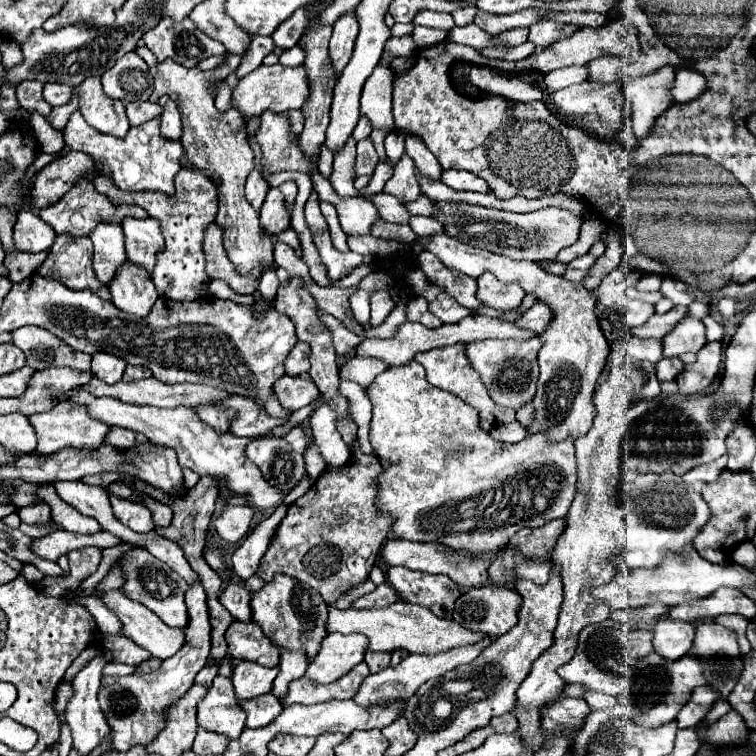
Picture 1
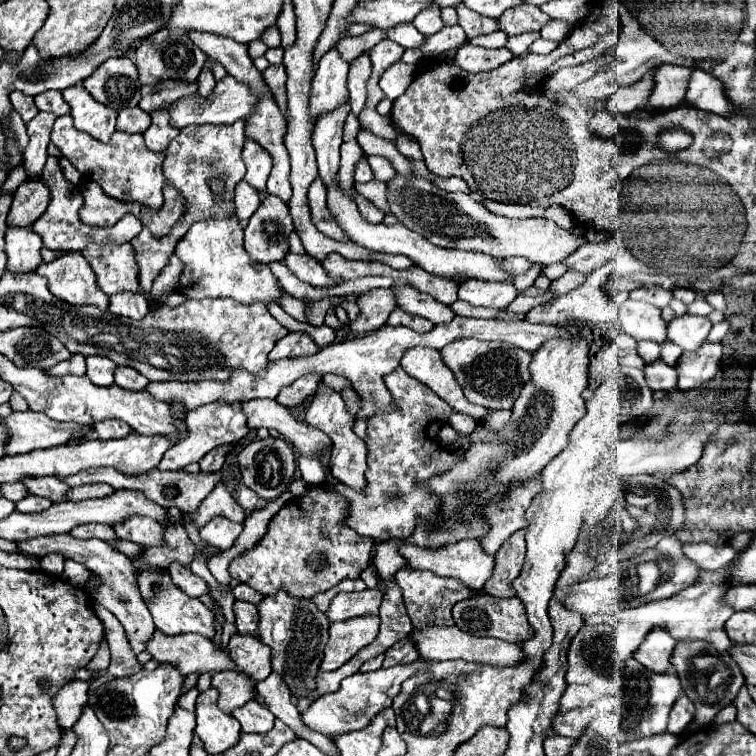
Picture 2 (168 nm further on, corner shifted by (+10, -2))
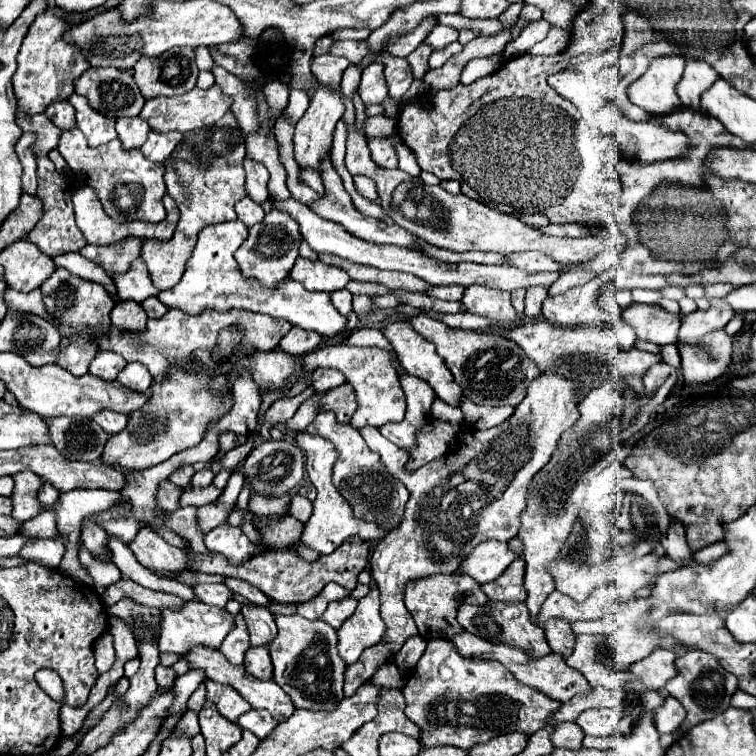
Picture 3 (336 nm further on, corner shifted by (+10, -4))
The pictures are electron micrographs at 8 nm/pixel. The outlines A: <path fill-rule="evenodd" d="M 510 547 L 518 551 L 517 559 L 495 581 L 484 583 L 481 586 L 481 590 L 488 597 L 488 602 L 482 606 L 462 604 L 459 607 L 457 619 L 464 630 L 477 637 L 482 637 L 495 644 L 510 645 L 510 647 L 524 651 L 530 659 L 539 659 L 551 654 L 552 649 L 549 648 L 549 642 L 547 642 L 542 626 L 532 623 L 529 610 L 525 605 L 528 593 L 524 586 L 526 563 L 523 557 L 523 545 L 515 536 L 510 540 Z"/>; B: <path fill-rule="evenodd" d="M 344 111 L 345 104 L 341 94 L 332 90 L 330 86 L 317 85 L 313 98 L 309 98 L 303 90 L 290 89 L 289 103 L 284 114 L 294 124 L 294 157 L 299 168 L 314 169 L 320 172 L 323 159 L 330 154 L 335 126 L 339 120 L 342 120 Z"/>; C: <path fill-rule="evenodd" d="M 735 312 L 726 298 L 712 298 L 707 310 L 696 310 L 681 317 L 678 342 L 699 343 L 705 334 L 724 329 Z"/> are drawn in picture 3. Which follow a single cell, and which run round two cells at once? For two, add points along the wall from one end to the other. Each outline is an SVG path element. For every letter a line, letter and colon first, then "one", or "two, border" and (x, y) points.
A: two, border (488, 601), (506, 602), (524, 602)
B: two, border (310, 98), (304, 113), (294, 124)
C: one

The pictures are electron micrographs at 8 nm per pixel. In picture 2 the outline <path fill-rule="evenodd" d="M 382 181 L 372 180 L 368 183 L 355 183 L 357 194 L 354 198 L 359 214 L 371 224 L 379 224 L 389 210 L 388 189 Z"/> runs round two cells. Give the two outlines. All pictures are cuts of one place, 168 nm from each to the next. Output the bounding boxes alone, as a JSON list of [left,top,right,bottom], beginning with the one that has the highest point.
[[354,180,391,215],[354,193,386,224]]

